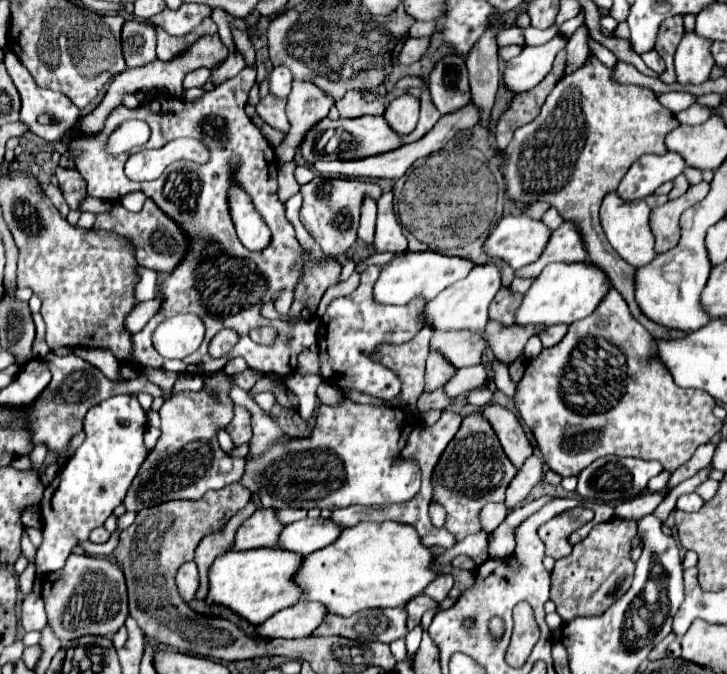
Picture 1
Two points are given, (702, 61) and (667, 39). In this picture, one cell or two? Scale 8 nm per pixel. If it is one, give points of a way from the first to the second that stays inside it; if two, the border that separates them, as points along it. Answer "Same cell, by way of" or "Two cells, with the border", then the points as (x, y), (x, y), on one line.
Two cells, with the border (677, 82), (675, 52), (685, 32)

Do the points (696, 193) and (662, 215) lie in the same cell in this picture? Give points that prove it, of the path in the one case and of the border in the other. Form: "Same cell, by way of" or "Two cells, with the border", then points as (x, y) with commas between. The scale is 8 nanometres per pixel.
Same cell, by way of (678, 206)

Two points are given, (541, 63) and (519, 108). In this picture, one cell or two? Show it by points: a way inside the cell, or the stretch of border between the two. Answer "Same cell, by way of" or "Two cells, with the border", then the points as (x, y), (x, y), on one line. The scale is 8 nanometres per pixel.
Two cells, with the border (516, 95), (532, 90), (537, 86), (551, 71), (556, 55), (561, 50), (564, 50)

